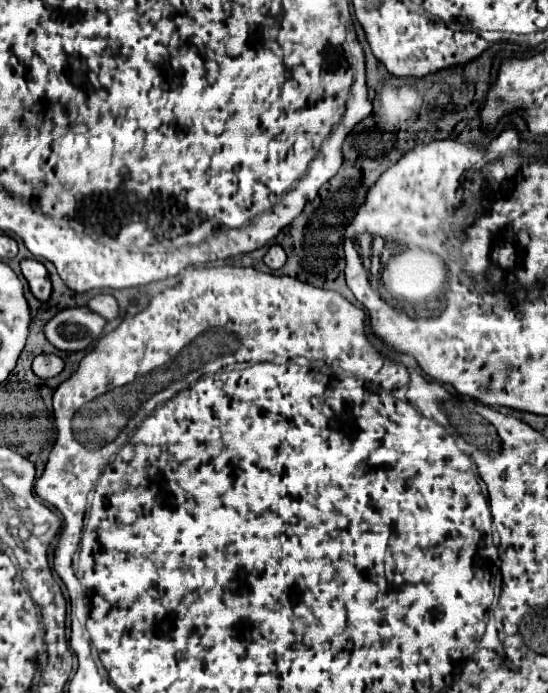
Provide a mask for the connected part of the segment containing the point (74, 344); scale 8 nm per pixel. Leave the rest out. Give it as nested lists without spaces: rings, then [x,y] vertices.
[[[68,307],[46,323],[44,335],[60,351],[82,351],[98,341],[104,325],[106,319],[88,307]]]

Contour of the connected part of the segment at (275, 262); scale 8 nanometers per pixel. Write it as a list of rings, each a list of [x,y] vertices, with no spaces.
[[[272,245],[268,249],[268,253],[264,255],[264,263],[270,267],[270,269],[280,269],[284,263],[286,263],[286,253],[280,245]]]

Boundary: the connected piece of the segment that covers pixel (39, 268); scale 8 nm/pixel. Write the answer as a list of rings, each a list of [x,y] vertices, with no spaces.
[[[22,259],[20,261],[20,267],[22,267],[24,279],[30,285],[32,295],[38,301],[48,301],[50,291],[52,291],[52,283],[50,283],[50,277],[48,277],[46,267],[40,261],[36,261],[36,259]]]

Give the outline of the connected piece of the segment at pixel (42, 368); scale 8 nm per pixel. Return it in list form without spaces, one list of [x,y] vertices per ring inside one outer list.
[[[38,355],[32,363],[32,371],[42,377],[42,379],[48,379],[48,377],[54,377],[58,375],[60,371],[64,369],[64,361],[58,357],[58,355]]]

